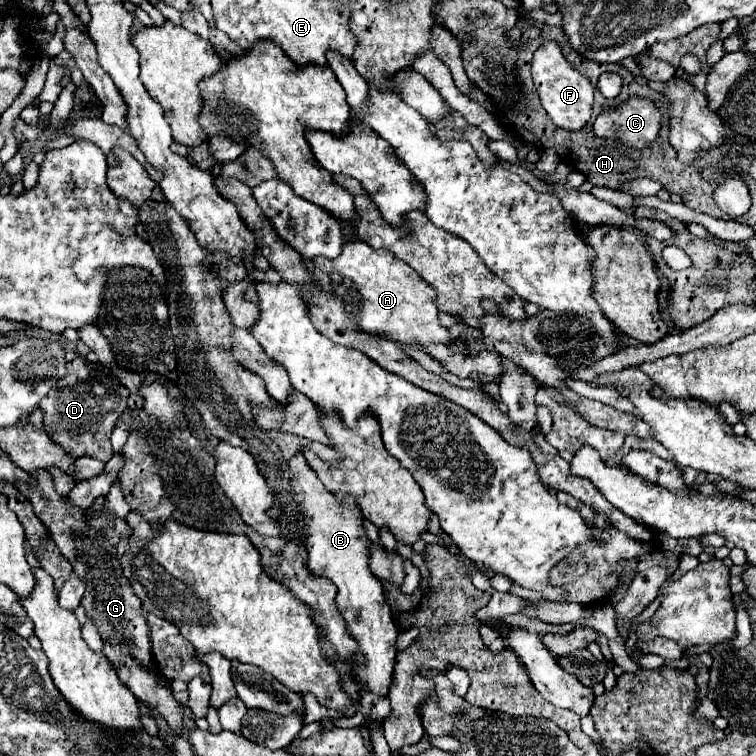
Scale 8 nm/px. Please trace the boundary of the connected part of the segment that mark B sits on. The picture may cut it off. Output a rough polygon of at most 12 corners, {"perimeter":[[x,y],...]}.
{"perimeter":[[302,454],[308,570],[328,578],[360,652],[358,678],[388,694],[398,628],[368,568],[364,516]]}

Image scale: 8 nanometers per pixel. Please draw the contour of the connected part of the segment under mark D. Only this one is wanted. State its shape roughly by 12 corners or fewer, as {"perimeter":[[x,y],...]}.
{"perimeter":[[68,364],[40,410],[54,442],[108,462],[116,376]]}

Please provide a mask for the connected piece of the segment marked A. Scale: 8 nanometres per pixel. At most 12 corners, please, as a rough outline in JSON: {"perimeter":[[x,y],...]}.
{"perimeter":[[366,242],[314,258],[360,290],[358,326],[416,350],[454,344],[436,290]]}

